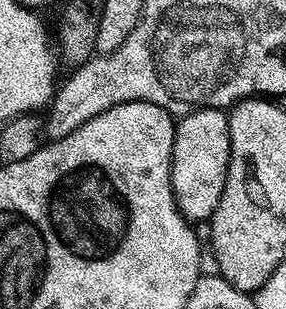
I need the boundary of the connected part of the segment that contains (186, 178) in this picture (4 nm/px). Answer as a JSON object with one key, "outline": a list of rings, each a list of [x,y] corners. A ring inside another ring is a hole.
{"outline":[[[199,107],[187,110],[177,120],[172,145],[170,180],[172,193],[180,213],[191,221],[208,221],[220,205],[224,181],[230,164],[230,117],[216,107]]]}

